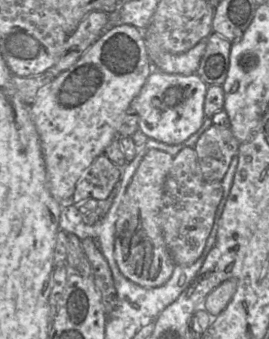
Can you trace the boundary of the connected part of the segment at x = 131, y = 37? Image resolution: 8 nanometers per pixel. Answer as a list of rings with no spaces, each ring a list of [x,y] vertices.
[[[116,24],[108,27],[71,67],[38,91],[30,114],[39,135],[48,189],[61,205],[71,203],[76,185],[86,170],[118,137],[121,117],[140,93],[152,70],[143,31],[132,25]]]

